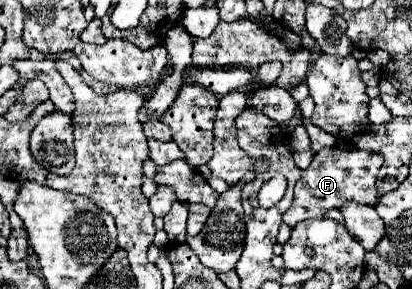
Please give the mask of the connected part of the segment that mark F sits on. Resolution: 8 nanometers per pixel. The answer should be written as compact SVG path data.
M322 148L314 154L312 164L302 172L302 178L294 188L294 202L284 214L288 226L296 226L308 218L320 218L330 208L340 208L342 202L354 200L358 204L374 206L378 202L376 178L382 166L382 156L368 150L340 150L340 148Z

